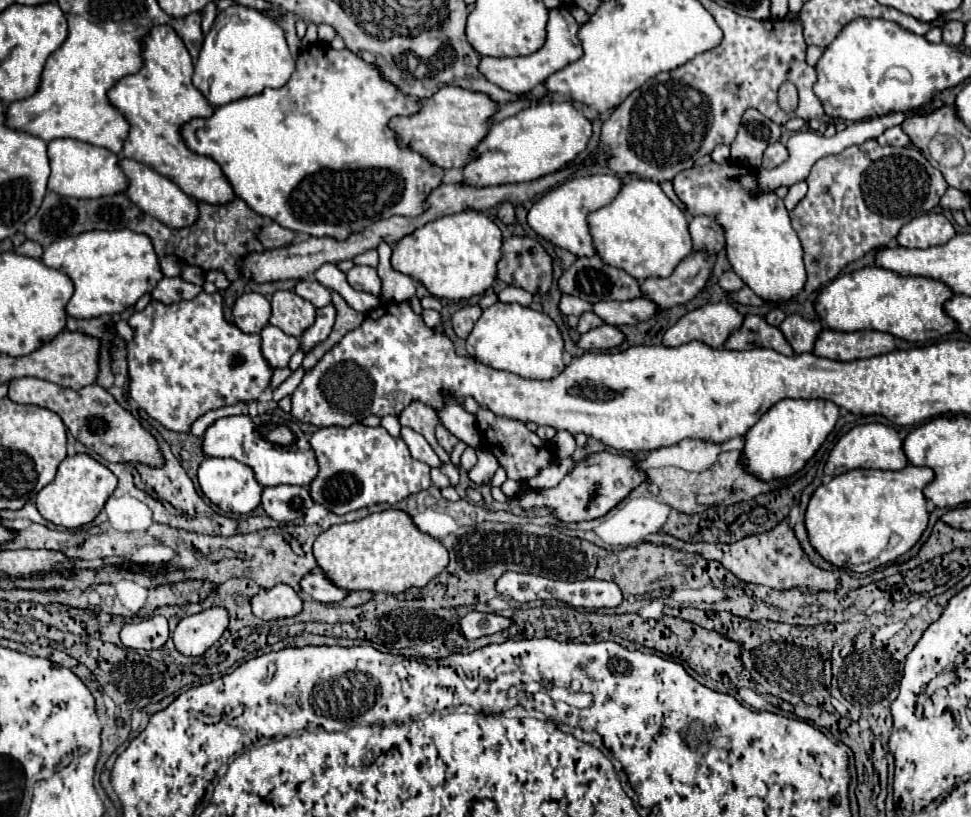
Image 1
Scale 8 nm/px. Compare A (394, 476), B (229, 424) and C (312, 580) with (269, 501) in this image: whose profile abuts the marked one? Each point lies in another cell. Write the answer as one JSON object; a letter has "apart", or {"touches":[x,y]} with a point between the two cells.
{"A":{"touches":[309,495]},"B":{"touches":[285,484]},"C":"apart"}

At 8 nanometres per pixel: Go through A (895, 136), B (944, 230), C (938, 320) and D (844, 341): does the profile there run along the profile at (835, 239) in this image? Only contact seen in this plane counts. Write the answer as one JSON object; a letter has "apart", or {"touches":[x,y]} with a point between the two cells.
{"A":{"touches":[892,145]},"B":{"touches":[908,222]},"C":{"touches":[829,281]},"D":"apart"}

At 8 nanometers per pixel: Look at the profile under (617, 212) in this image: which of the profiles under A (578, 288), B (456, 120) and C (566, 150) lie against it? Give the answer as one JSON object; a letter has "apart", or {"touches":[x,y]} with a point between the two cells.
{"A":{"touches":[617,267]},"B":"apart","C":"apart"}

